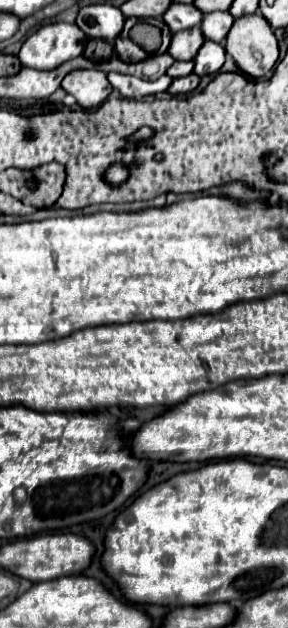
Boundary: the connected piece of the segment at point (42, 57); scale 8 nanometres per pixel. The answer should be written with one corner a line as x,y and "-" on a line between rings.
50,23
42,25
22,43
18,59
24,67
50,71
78,57
84,49
84,43
86,35
78,29
78,25

